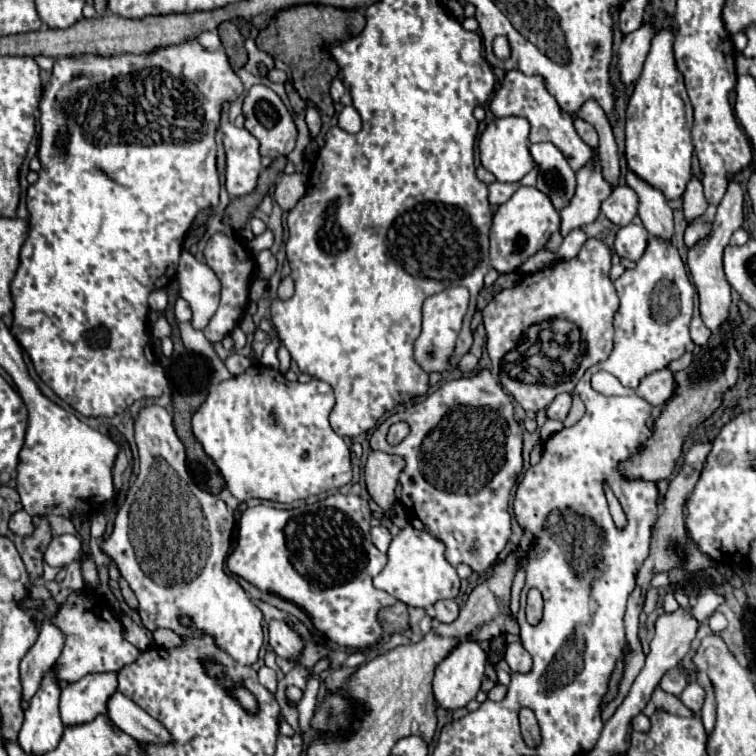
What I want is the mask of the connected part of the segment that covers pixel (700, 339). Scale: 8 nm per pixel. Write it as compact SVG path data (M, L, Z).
M696 315L696 317L692 319L692 325L690 325L690 337L692 337L692 341L694 341L696 345L704 345L704 343L710 339L710 335L712 335L712 333L704 327L700 315Z

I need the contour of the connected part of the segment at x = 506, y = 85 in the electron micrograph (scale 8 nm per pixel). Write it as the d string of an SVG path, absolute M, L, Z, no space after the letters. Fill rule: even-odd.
M508 71L504 77L504 83L500 87L500 91L496 91L494 99L490 101L490 109L496 117L524 117L530 123L530 141L538 143L538 141L550 141L554 143L562 155L568 159L568 165L574 171L580 171L580 167L586 167L592 159L594 159L594 149L588 147L576 133L574 125L572 125L572 115L562 113L562 109L558 107L556 99L546 91L542 77L528 77L520 71Z

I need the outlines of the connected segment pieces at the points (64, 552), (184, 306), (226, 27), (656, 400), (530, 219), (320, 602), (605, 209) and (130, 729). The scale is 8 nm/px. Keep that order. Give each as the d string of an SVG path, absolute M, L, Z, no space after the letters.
M60 535L50 541L44 553L44 561L52 567L66 567L78 559L80 549L82 541L78 535Z
M182 297L176 301L174 313L176 313L176 321L178 321L178 323L180 323L180 321L190 321L190 319L192 319L192 311L190 311L188 303L186 303Z
M224 21L218 27L218 33L220 33L220 39L222 39L224 51L228 53L228 59L230 59L232 69L238 71L240 67L246 65L246 59L248 59L248 55L244 51L244 41L242 41L240 31L230 21Z
M660 369L652 375L646 375L634 393L652 405L664 405L674 395L674 389L676 389L676 381L672 371Z
M526 185L520 187L512 195L512 199L502 203L498 207L498 211L494 213L492 231L490 231L490 259L492 259L492 267L500 275L512 273L528 257L536 255L536 251L540 251L546 245L546 241L550 239L552 233L558 231L558 227L560 227L560 215L552 207L552 201L548 199L548 195L544 195L536 187L526 187Z
M336 493L296 509L277 509L263 500L242 513L236 545L226 565L260 591L270 591L302 607L312 625L332 643L366 649L382 635L376 613L396 603L392 595L372 585L372 573L384 569L386 555L370 539L370 517L368 501L352 493Z
M628 185L616 187L610 197L602 203L602 213L614 223L614 225L628 225L636 213L638 213L638 199L636 193Z
M120 691L112 693L108 699L108 719L124 733L132 735L136 741L142 743L168 743L168 731L152 719L144 709L124 697Z

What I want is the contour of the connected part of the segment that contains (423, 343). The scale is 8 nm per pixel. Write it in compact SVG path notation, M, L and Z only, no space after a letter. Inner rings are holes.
M448 287L424 301L422 309L422 333L414 341L414 359L428 373L442 373L450 369L454 355L456 337L462 327L462 317L468 307L468 289L466 287ZM428 353L440 353L440 357L430 357Z

